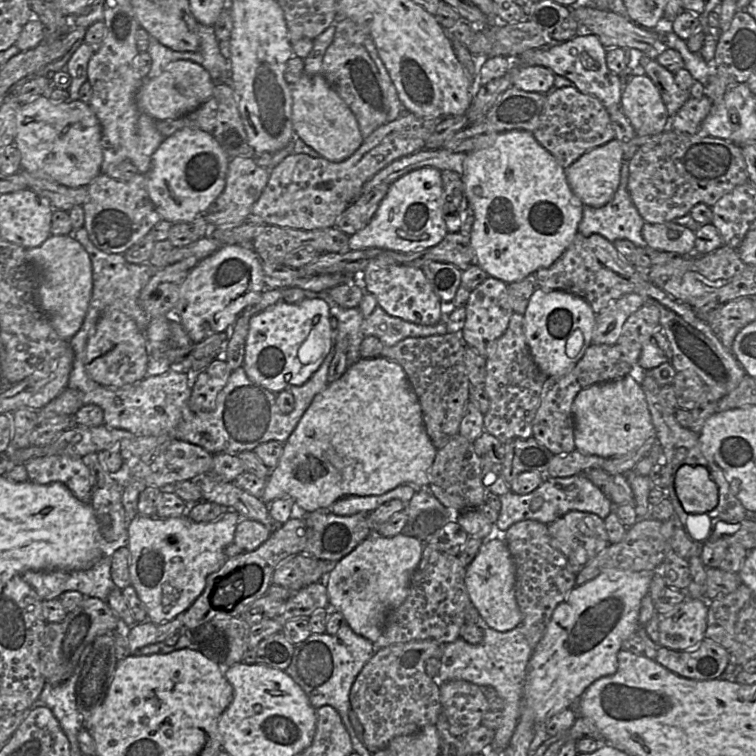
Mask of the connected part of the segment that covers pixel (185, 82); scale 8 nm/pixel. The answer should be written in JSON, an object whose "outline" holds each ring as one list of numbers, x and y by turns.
{"outline":[[176,60,168,63,161,74,143,81,136,94,136,104,140,113,154,120,176,119,193,112,213,94,216,82,200,64,189,60]]}

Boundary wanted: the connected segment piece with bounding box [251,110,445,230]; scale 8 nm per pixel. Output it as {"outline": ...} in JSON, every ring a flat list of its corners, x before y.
{"outline":[[407,110,401,112,401,117,386,123,367,138,364,138,361,146,349,158,342,162,332,162,323,157,314,158,307,154,290,154,280,164,269,172,269,180,261,196,253,205,251,214,262,219,268,226,293,228,299,230,314,230,333,227,336,219,346,208,361,194,364,183,376,175,384,167,393,161,413,154,424,148,427,139,435,131,445,118,424,118]]}

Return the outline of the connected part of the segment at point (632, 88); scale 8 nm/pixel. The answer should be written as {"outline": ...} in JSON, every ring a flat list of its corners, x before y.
{"outline":[[646,74,624,80,620,107,637,136,653,136,670,126,670,117,659,90]]}

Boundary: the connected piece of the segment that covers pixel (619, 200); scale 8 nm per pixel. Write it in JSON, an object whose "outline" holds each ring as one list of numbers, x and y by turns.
{"outline":[[623,161,620,183,612,198,600,208,584,205,578,232,583,236,599,234,611,243,618,239,631,241,637,247,648,246,642,237,644,220,633,204,627,185,629,166]]}

